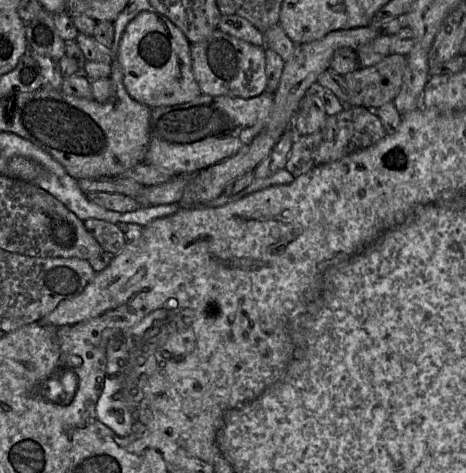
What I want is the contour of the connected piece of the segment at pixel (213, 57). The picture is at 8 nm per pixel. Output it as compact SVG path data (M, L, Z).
M218 28L200 42L191 44L192 71L202 94L248 99L266 90L265 47L228 35Z

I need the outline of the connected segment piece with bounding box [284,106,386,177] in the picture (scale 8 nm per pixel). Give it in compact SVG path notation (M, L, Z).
M361 106L345 107L341 112L327 116L318 131L294 139L284 168L294 177L299 177L317 166L337 161L375 144L385 137L386 131L379 116L373 110L375 109Z

